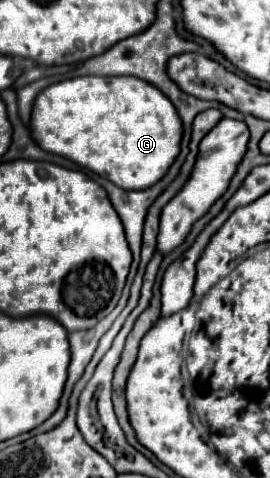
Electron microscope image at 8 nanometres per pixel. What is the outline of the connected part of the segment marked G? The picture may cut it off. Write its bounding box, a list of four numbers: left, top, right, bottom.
[30,75,182,189]

